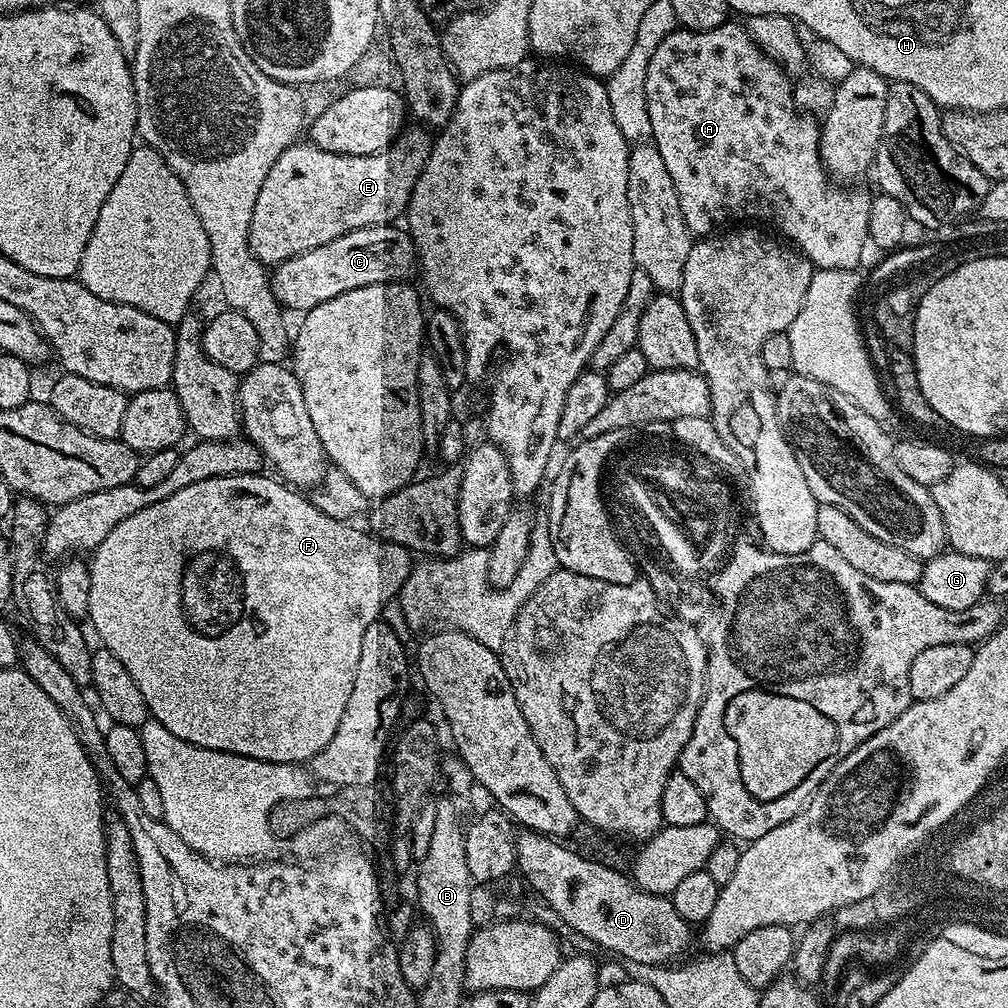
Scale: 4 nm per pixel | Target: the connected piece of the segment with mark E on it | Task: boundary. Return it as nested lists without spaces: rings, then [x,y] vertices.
[[[405,127],[389,148],[361,156],[334,154],[311,142],[290,145],[278,158],[278,162],[270,166],[270,174],[266,174],[262,190],[258,190],[258,202],[254,202],[254,218],[250,218],[248,241],[256,259],[265,266],[275,266],[306,250],[326,246],[326,242],[350,230],[399,221],[399,216],[401,219],[408,211],[412,191],[426,166],[426,158],[430,158],[434,139],[433,133],[427,127],[415,127]]]

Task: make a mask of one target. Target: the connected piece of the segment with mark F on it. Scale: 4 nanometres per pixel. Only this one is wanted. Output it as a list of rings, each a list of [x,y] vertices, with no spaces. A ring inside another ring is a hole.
[[[264,475],[206,478],[206,482],[194,482],[194,486],[170,494],[170,498],[154,502],[154,506],[145,506],[138,514],[130,514],[126,522],[118,522],[90,556],[87,619],[92,620],[93,630],[100,635],[99,643],[108,648],[110,654],[130,670],[130,678],[138,682],[151,719],[162,722],[170,734],[210,750],[300,766],[311,762],[326,742],[334,738],[334,730],[338,730],[338,722],[342,722],[342,710],[346,710],[346,702],[354,690],[354,674],[358,674],[358,657],[366,626],[381,619],[385,615],[384,607],[400,595],[400,588],[411,574],[414,556],[408,549],[380,540],[363,527],[355,528],[355,523],[322,514],[307,495],[271,475]]]

